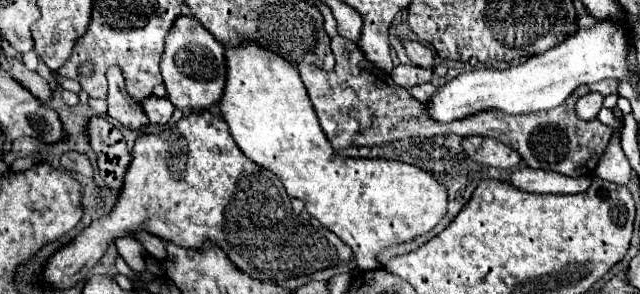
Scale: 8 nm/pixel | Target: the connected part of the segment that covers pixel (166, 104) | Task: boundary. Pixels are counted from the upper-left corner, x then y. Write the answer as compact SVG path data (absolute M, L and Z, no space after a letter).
M153 94L141 102L141 108L147 114L151 124L167 124L175 110L175 106L171 104L169 98L157 98Z

